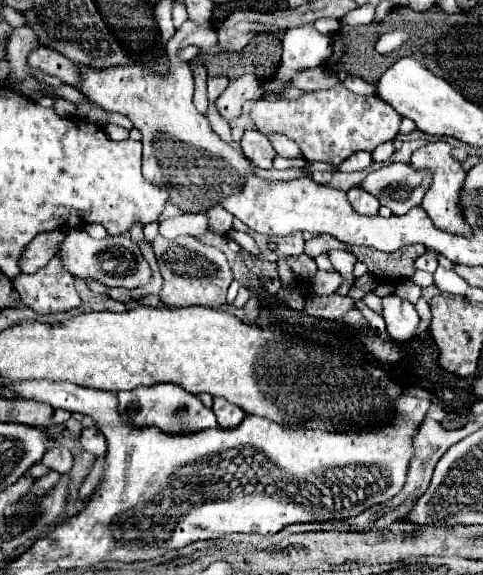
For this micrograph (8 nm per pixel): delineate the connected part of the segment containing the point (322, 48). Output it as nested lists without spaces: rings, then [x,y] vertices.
[[[313,25],[289,29],[283,39],[283,57],[279,73],[275,75],[275,81],[263,85],[263,95],[285,93],[289,87],[293,87],[291,79],[295,73],[323,65],[331,57],[331,53],[333,41],[315,31]]]

